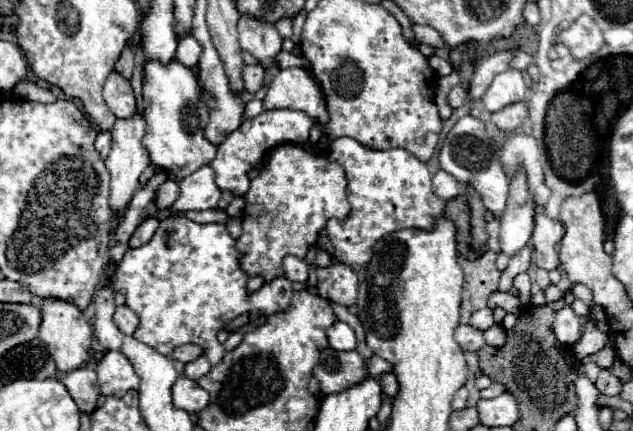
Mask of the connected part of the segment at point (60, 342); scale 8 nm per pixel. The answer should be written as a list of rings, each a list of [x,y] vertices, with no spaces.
[[[41,298],[39,308],[43,310],[39,338],[45,342],[49,354],[55,358],[59,372],[69,372],[87,364],[91,346],[91,324],[87,322],[85,314],[77,306],[71,306],[71,302],[59,302],[59,298]]]

